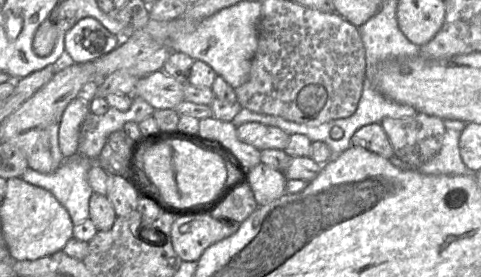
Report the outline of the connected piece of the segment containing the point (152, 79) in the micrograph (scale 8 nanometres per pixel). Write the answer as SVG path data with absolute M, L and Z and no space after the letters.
M162 70L138 79L132 96L148 102L155 110L175 109L184 100L184 84Z

